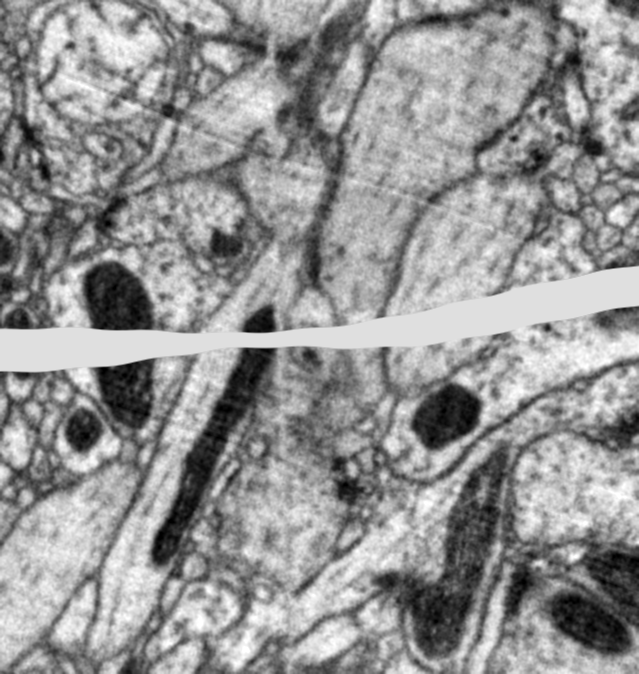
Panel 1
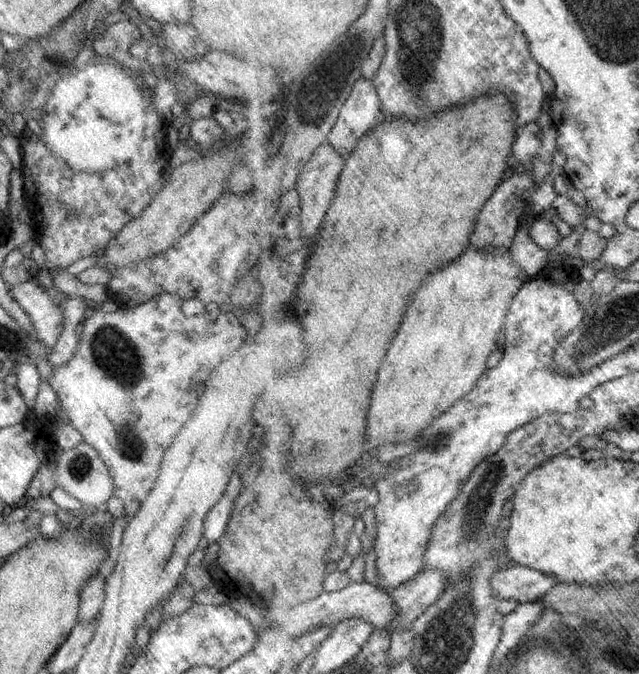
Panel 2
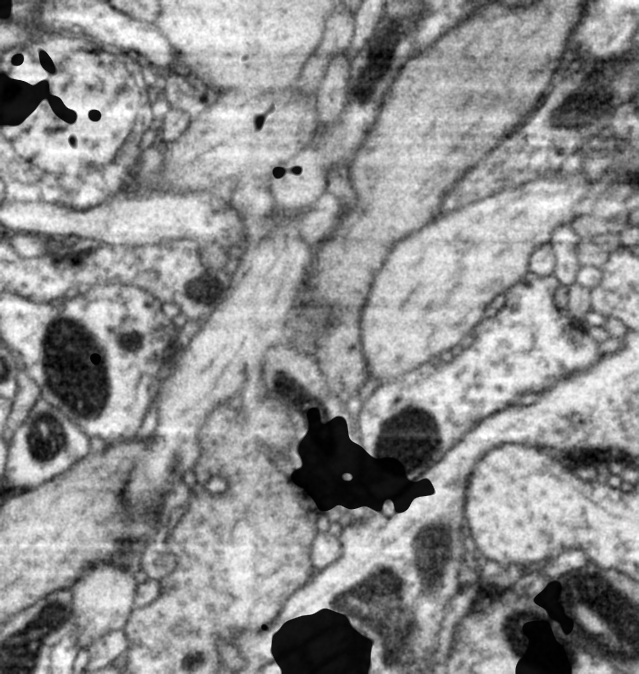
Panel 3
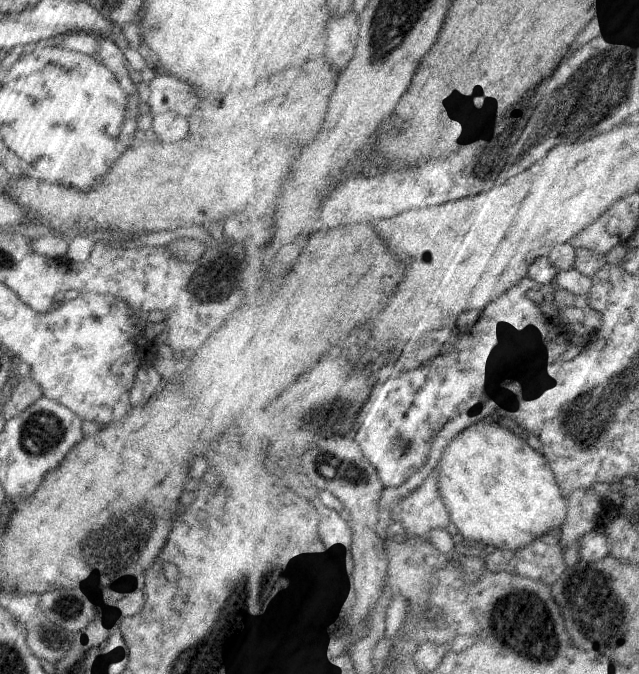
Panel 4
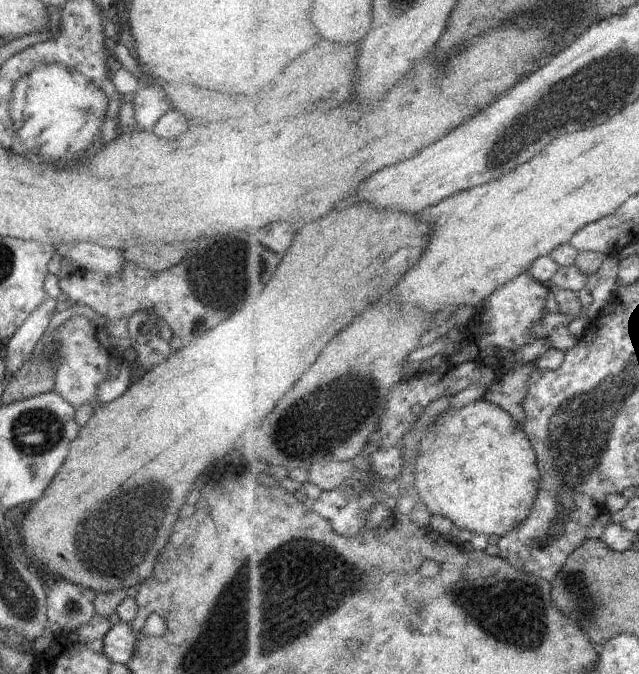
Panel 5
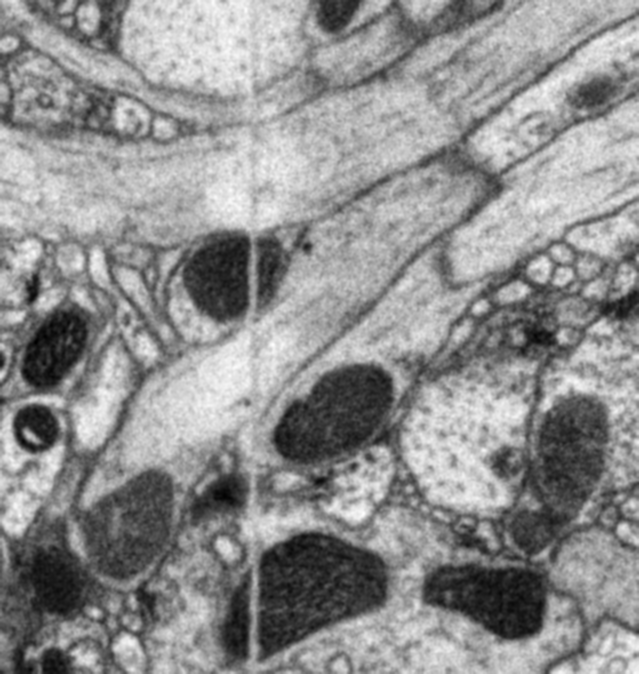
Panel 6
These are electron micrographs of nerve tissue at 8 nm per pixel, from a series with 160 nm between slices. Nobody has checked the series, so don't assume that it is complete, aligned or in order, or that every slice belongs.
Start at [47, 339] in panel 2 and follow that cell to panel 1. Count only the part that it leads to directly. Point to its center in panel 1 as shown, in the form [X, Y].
[8, 215]

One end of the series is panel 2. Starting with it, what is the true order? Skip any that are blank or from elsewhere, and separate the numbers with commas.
2, 1, 3, 4, 5, 6

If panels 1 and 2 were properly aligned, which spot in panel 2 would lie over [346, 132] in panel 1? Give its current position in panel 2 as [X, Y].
[334, 191]

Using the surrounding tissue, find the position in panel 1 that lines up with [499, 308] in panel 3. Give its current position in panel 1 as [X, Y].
[523, 249]

